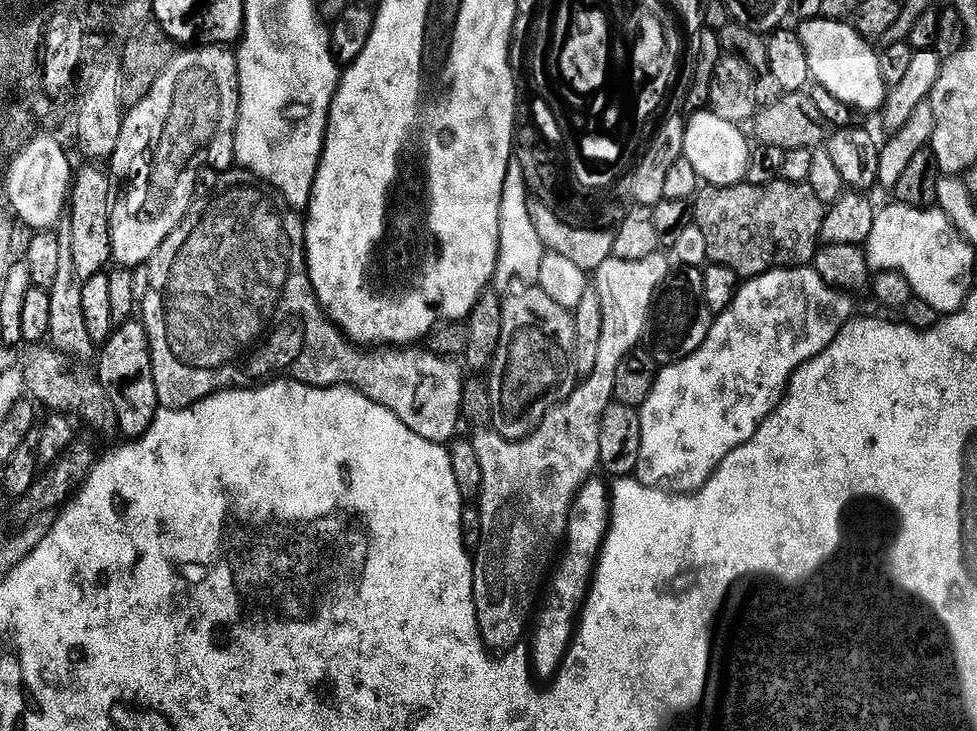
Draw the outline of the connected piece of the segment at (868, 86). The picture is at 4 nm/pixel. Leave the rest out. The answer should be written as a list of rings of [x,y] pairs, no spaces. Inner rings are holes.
[[[817,18],[805,20],[799,25],[798,35],[802,46],[806,50],[806,58],[810,66],[810,74],[815,83],[820,83],[819,87],[825,92],[829,92],[834,98],[838,98],[849,108],[855,109],[857,104],[861,104],[861,111],[879,113],[886,103],[886,88],[884,92],[884,76],[880,73],[880,60],[876,57],[876,52],[871,48],[869,41],[851,23],[843,20],[832,20]]]

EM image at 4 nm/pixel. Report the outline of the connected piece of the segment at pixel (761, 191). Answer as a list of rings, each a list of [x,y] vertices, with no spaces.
[[[772,178],[769,184],[741,182],[724,188],[699,189],[694,200],[694,224],[705,235],[709,257],[717,265],[747,278],[769,268],[799,265],[813,255],[820,240],[826,205],[807,183],[795,184],[792,180],[795,179]]]

